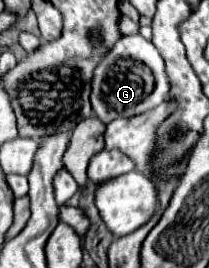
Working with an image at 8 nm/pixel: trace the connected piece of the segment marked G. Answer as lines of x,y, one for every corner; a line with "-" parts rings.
127,35
121,39
105,63
101,63
93,77
91,103
95,115
107,125
119,117
133,117
145,113
169,97
169,77
157,47
141,35

